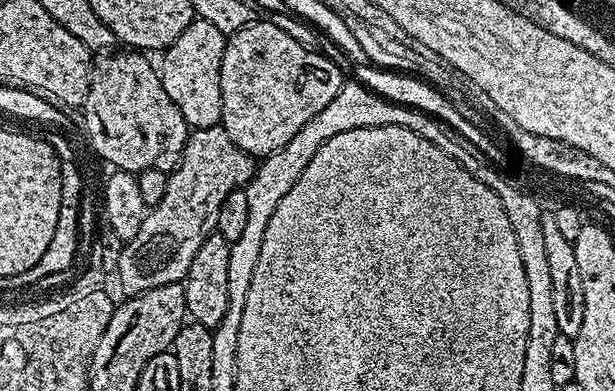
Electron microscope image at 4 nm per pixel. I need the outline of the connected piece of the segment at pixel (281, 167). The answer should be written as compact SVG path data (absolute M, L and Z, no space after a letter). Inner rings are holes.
M342 83L340 90L337 91L337 96L331 98L331 102L327 102L327 106L323 106L323 110L319 110L319 114L315 114L315 118L311 118L312 124L321 124L321 136L317 136L317 140L291 138L286 146L264 157L258 163L252 179L246 185L244 191L247 194L248 206L247 228L243 230L240 238L229 247L227 282L230 297L227 312L233 312L233 304L237 304L237 308L244 307L246 298L243 294L250 288L254 266L258 264L259 252L262 250L263 234L267 222L270 221L270 216L282 200L283 195L291 190L291 186L298 181L300 174L303 174L303 170L307 168L307 162L311 162L311 158L315 158L319 146L323 146L323 142L327 142L331 138L335 138L335 134L343 134L343 130L359 130L367 126L397 124L397 116L393 116L393 112L397 112L397 104L373 92L368 83ZM337 96L349 96L349 104L345 104L345 108L341 108L341 116L349 116L349 120L341 120L341 128L337 128L337 124L333 124L333 120L329 120L329 112L337 112ZM373 104L377 104L377 108L389 108L389 116L385 116L385 120L373 120L373 116L369 116L369 108L373 108Z

